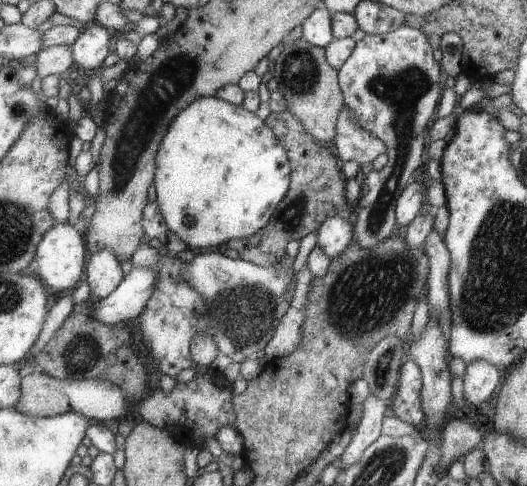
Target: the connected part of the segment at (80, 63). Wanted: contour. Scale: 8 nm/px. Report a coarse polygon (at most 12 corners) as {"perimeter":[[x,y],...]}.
{"perimeter":[[90,21],[70,44],[74,67],[96,70],[112,32]]}

